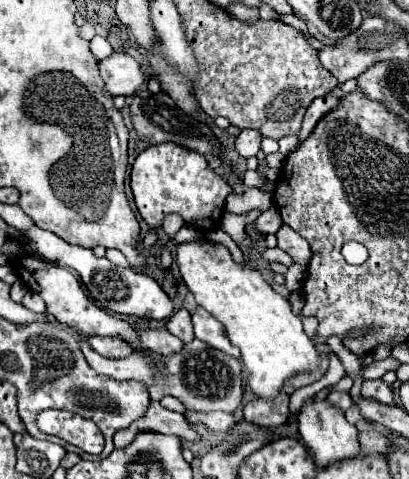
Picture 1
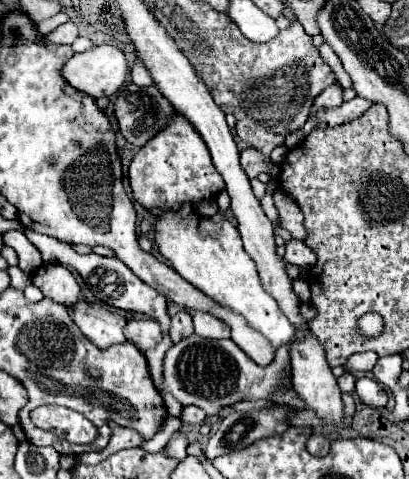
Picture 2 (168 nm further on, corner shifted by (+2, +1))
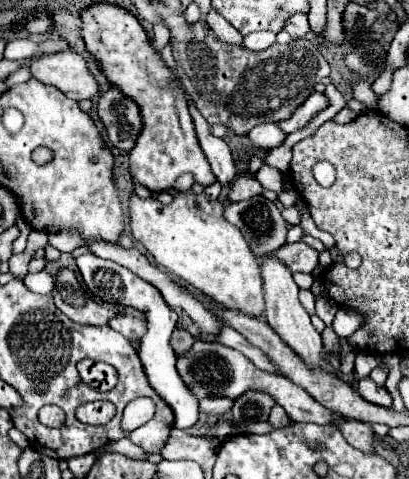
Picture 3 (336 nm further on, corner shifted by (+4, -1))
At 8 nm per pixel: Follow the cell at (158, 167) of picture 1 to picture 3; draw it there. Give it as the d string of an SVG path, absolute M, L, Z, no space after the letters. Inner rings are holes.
M97 2L89 4L81 12L81 38L105 78L127 98L139 104L139 112L143 116L143 132L139 134L139 140L129 154L133 180L141 182L151 192L171 190L173 182L185 172L191 172L195 176L195 182L203 186L213 184L217 178L211 172L211 166L197 142L185 90L179 84L175 72L153 48L143 24L129 10L113 2Z

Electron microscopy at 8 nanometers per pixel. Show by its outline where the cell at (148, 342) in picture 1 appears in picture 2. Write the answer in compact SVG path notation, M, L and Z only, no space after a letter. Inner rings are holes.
M131 320L125 326L125 338L137 346L137 350L149 350L163 338L161 328L155 320Z

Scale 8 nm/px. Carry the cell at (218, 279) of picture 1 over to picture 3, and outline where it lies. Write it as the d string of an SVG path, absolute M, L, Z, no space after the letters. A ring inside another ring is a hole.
M177 192L171 204L163 204L157 198L139 198L131 194L129 198L129 228L135 240L139 240L155 262L201 290L209 298L225 304L227 308L237 308L251 316L263 316L263 280L259 264L239 228L223 218L223 204L219 200L209 200L205 194Z

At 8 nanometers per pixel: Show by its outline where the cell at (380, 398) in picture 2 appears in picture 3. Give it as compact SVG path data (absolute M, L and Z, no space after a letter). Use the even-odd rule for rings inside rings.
M371 378L359 380L357 392L359 392L365 400L369 400L369 402L373 402L373 404L377 404L377 406L391 408L391 404L393 404L393 398L391 398L391 394L387 392L387 388L385 388L385 386L377 386Z

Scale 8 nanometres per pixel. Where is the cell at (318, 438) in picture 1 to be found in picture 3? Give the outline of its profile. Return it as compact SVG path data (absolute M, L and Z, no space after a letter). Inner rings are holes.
M263 258L261 264L261 274L263 274L263 290L265 290L265 316L267 316L267 324L311 366L317 368L321 364L321 356L323 354L323 342L321 342L321 334L315 332L309 314L305 312L305 308L301 306L299 298L297 298L297 284L293 282L291 272L275 258Z

